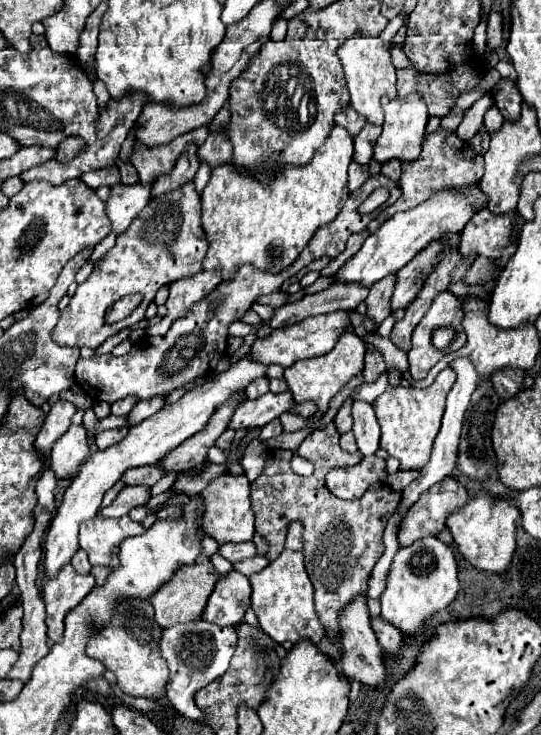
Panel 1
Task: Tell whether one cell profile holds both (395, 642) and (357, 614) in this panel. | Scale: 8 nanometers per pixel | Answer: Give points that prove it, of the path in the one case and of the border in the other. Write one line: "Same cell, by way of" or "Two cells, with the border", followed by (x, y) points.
Two cells, with the border (372, 618), (371, 625), (373, 626), (374, 634), (377, 636), (378, 642), (381, 644), (381, 647), (384, 649), (384, 652)

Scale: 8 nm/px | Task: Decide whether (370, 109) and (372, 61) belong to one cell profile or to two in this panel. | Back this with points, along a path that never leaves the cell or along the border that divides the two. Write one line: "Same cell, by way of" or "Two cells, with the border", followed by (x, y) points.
Same cell, by way of (369, 102)

